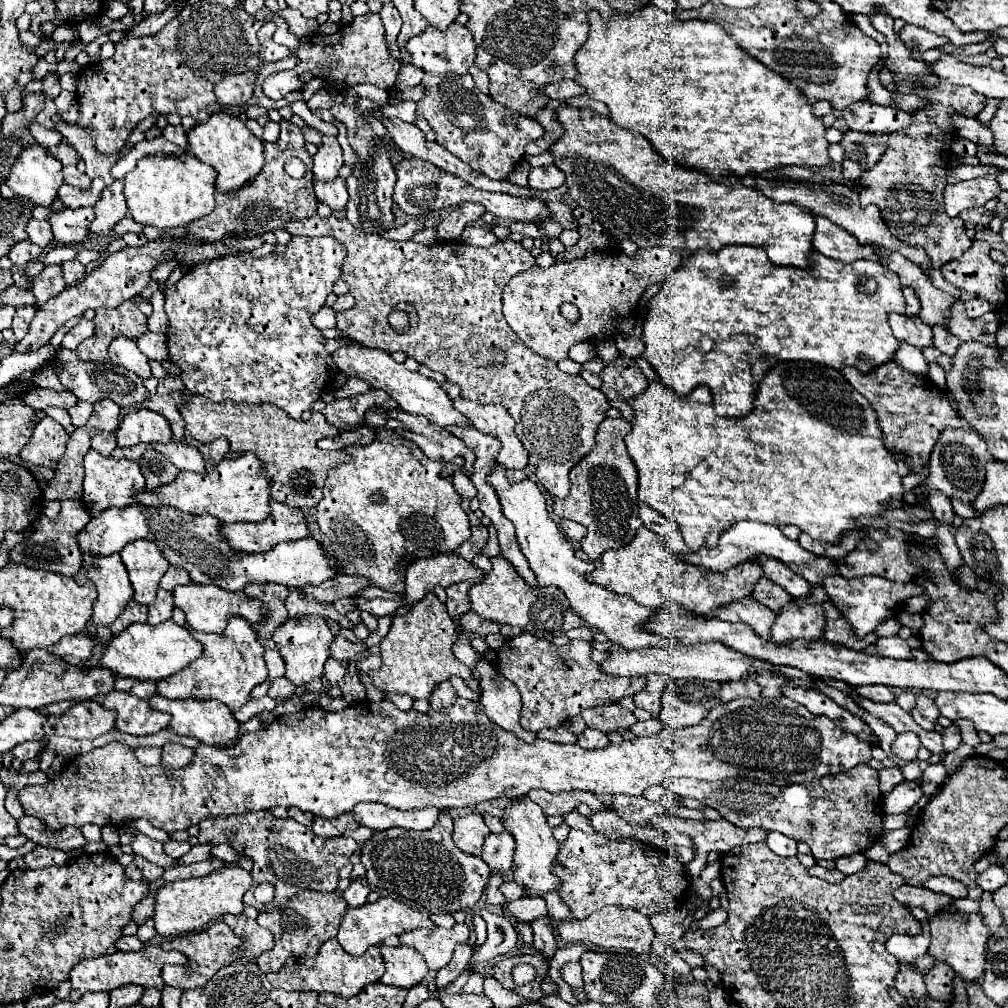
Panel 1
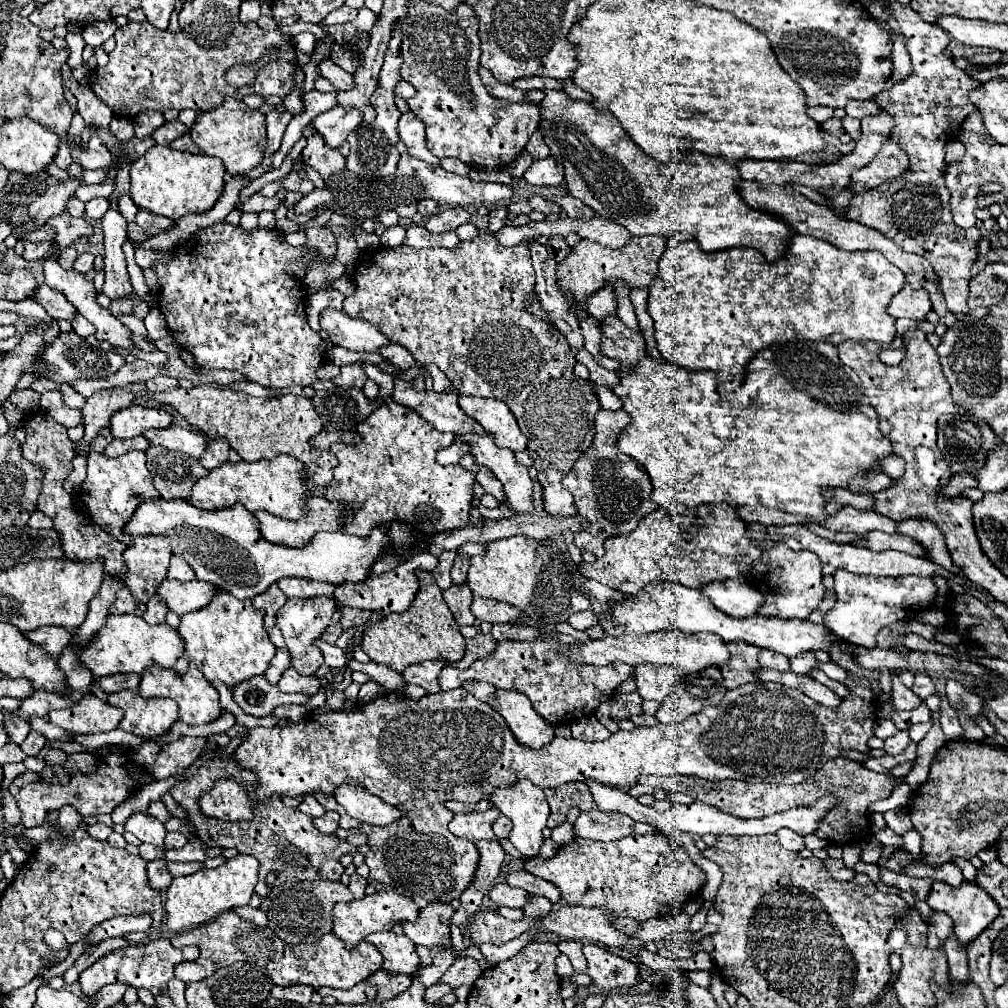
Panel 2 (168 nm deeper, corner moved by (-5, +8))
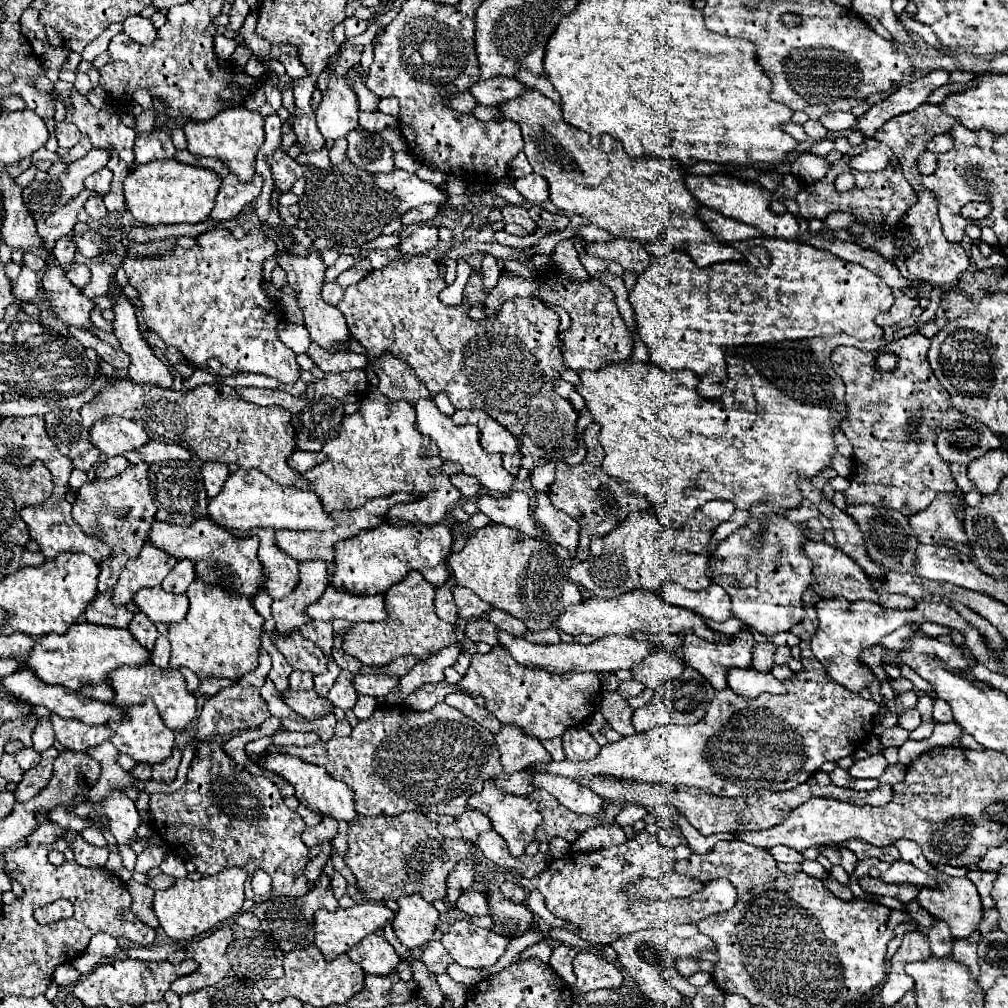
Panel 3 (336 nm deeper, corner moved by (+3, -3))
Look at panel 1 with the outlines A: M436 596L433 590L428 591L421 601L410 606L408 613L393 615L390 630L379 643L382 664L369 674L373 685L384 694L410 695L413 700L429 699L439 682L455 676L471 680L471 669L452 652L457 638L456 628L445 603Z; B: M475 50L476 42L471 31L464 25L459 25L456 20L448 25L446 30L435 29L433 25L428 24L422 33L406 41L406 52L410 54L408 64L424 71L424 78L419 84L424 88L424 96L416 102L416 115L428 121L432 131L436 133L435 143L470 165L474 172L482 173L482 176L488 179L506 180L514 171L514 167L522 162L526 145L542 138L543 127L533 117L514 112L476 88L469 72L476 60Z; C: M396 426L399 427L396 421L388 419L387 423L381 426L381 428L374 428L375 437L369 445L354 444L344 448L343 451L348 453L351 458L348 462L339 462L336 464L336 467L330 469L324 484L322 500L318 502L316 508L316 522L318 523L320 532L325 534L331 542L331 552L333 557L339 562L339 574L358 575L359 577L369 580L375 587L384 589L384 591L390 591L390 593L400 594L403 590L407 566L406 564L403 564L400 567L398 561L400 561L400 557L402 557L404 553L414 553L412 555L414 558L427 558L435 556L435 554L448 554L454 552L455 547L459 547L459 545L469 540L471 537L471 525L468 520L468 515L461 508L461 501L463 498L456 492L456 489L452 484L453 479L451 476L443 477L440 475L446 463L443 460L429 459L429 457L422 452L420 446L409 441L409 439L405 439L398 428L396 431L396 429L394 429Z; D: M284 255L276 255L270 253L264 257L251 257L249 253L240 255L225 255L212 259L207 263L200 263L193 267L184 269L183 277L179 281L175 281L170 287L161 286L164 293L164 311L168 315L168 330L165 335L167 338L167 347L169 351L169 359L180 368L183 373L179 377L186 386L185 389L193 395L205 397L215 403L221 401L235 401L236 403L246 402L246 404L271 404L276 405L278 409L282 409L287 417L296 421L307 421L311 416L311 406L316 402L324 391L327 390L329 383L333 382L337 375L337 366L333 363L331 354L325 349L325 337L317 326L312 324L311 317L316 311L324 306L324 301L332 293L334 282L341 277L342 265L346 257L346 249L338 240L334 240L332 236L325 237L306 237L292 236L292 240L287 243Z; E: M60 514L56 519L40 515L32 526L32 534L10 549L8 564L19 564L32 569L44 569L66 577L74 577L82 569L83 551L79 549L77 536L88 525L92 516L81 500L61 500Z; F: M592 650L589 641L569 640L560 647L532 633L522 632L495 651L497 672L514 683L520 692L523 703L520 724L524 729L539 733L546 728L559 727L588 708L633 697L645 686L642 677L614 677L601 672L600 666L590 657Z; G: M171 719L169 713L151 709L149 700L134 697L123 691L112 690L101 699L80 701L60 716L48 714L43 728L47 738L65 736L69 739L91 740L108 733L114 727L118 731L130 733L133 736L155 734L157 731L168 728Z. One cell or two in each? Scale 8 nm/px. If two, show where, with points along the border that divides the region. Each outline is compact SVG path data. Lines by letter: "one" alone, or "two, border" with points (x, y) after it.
A: one
B: one
C: one
D: one
E: one
F: one
G: two, border (100, 699), (99, 701), (102, 705), (111, 709), (116, 714), (115, 726)

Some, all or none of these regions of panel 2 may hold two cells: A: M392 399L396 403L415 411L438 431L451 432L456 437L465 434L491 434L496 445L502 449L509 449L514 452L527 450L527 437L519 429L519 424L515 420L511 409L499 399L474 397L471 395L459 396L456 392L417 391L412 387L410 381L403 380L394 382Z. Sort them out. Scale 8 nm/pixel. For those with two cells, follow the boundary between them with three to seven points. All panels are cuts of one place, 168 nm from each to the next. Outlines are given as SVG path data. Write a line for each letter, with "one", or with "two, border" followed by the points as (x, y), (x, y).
A: two, border (460, 396), (457, 399), (458, 406), (468, 416), (471, 416), (486, 433)

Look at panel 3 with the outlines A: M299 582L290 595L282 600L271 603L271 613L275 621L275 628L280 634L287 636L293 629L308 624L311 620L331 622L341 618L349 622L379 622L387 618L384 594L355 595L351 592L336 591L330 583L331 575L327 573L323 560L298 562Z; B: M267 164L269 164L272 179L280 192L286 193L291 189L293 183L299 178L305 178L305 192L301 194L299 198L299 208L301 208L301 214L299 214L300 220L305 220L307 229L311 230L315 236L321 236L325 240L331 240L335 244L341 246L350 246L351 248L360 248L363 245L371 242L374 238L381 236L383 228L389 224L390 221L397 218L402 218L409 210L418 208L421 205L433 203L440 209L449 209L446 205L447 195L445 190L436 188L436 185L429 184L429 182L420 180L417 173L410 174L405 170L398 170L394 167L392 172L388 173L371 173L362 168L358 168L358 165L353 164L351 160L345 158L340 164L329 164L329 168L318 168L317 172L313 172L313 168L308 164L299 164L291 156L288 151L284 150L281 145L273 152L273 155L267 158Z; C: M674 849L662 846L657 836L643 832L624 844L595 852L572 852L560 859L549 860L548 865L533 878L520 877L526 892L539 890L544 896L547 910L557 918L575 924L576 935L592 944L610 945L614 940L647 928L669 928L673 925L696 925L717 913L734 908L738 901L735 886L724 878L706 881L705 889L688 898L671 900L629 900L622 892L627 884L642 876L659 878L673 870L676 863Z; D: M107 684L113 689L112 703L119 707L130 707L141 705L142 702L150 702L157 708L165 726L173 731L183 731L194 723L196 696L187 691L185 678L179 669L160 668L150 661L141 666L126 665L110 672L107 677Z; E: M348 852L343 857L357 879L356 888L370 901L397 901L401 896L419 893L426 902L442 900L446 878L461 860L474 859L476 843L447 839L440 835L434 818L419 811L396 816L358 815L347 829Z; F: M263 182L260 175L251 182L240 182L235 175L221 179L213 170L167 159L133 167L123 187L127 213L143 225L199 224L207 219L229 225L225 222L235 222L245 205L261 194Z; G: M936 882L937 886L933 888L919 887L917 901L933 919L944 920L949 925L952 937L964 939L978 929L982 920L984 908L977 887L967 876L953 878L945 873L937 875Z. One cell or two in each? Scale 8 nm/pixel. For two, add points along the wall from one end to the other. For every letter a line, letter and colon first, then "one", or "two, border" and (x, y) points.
A: two, border (329, 583), (323, 589), (318, 600), (305, 610), (306, 615), (310, 619)
B: one
C: one
D: one
E: one
F: two, border (222, 179), (213, 208), (208, 216), (209, 218)
G: one

